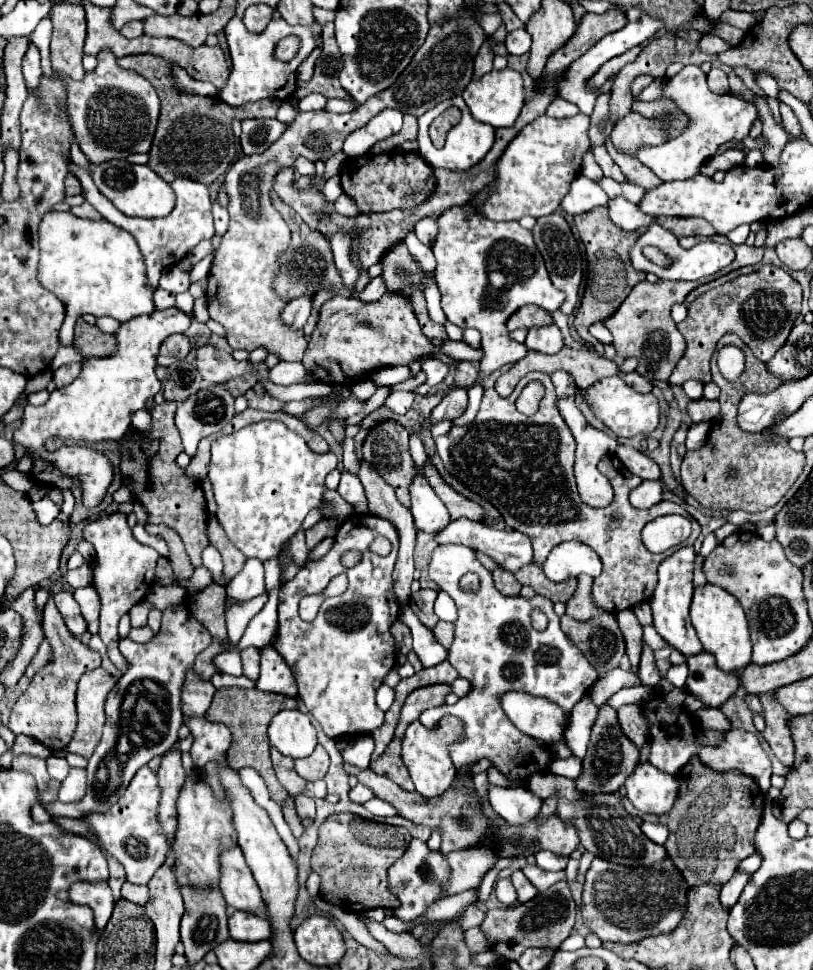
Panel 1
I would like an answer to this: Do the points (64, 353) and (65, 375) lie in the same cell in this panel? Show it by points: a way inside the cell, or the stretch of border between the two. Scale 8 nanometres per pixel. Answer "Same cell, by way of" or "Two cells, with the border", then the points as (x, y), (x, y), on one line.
Two cells, with the border (53, 368), (58, 368), (75, 362), (82, 363)

